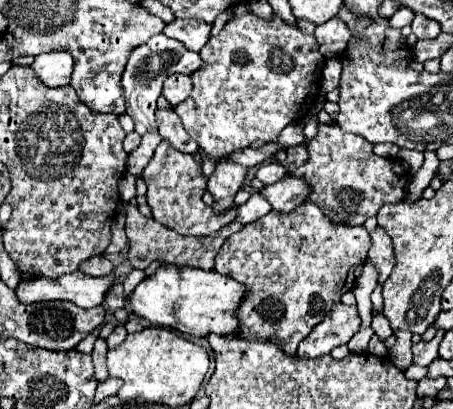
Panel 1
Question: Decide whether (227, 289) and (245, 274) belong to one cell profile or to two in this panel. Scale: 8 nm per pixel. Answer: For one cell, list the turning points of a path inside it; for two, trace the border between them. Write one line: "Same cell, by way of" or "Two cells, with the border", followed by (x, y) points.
Two cells, with the border (213, 269), (217, 273), (233, 278), (236, 282), (240, 282), (240, 284), (248, 288), (248, 293), (244, 296), (236, 310), (238, 331), (234, 335)

